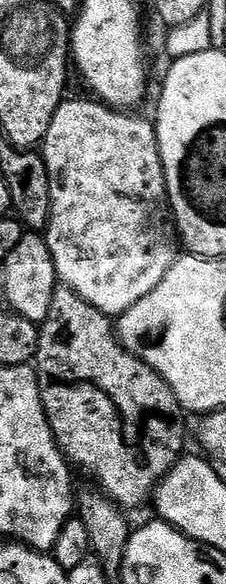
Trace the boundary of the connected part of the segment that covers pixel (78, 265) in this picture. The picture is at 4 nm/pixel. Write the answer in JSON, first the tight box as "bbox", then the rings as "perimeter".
{"bbox":[44,100,178,314],"perimeter":[[[65,100],[50,120],[52,134],[44,138],[72,138],[72,270],[57,270],[57,279],[78,292],[103,314],[125,314],[146,292],[162,284],[162,276],[176,262],[178,231],[168,205],[168,189],[156,128],[151,121],[135,118],[135,113],[121,112],[99,100],[71,102]]]}

